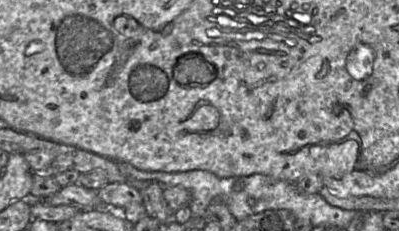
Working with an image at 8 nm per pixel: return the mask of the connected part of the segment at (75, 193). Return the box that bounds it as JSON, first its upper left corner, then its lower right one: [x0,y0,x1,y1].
[31,184,102,211]

